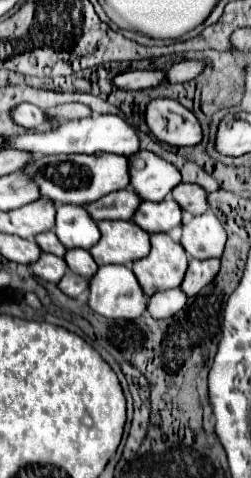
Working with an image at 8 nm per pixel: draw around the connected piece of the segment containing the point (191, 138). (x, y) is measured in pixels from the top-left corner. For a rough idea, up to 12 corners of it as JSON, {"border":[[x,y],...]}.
{"border":[[174,99],[146,105],[150,133],[168,145],[196,145],[198,119]]}

